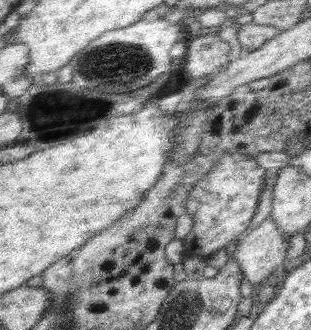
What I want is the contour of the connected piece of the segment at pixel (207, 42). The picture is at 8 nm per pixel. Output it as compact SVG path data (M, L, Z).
M191 35L187 39L184 70L191 81L214 74L225 64L231 48L216 35Z

